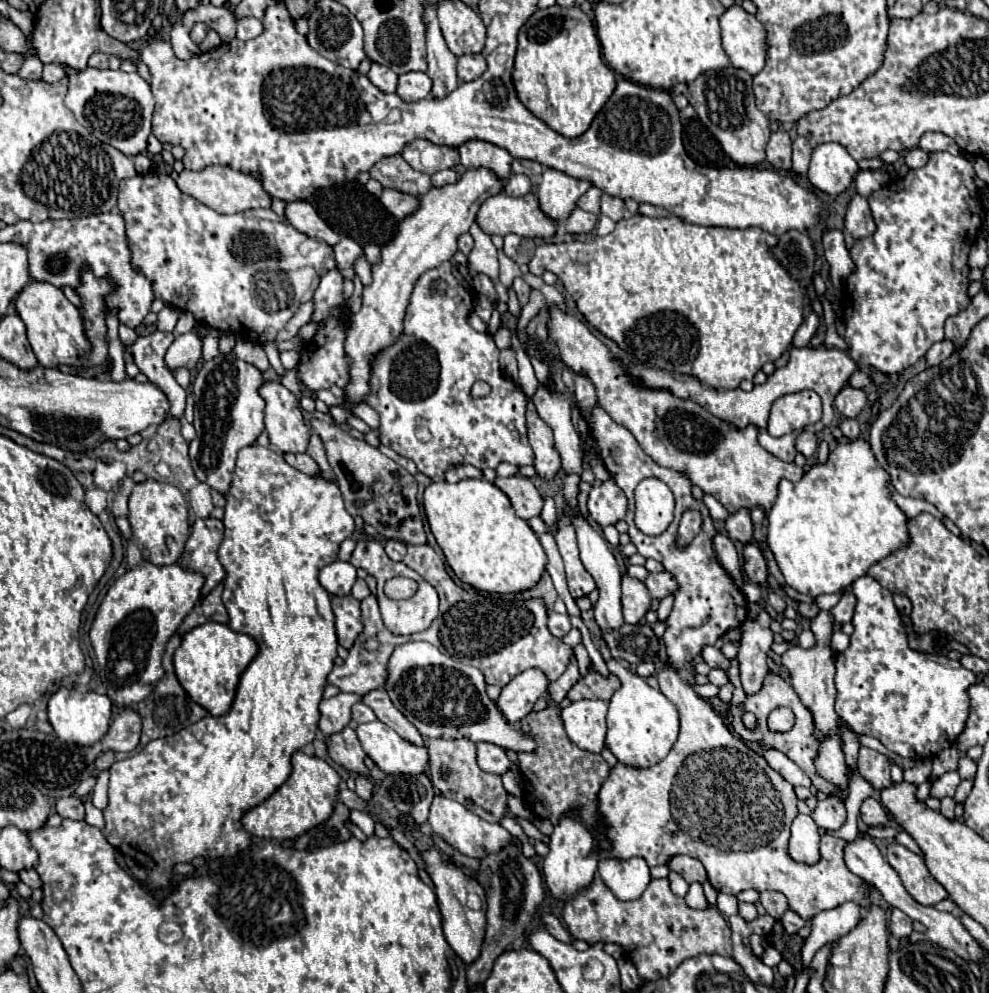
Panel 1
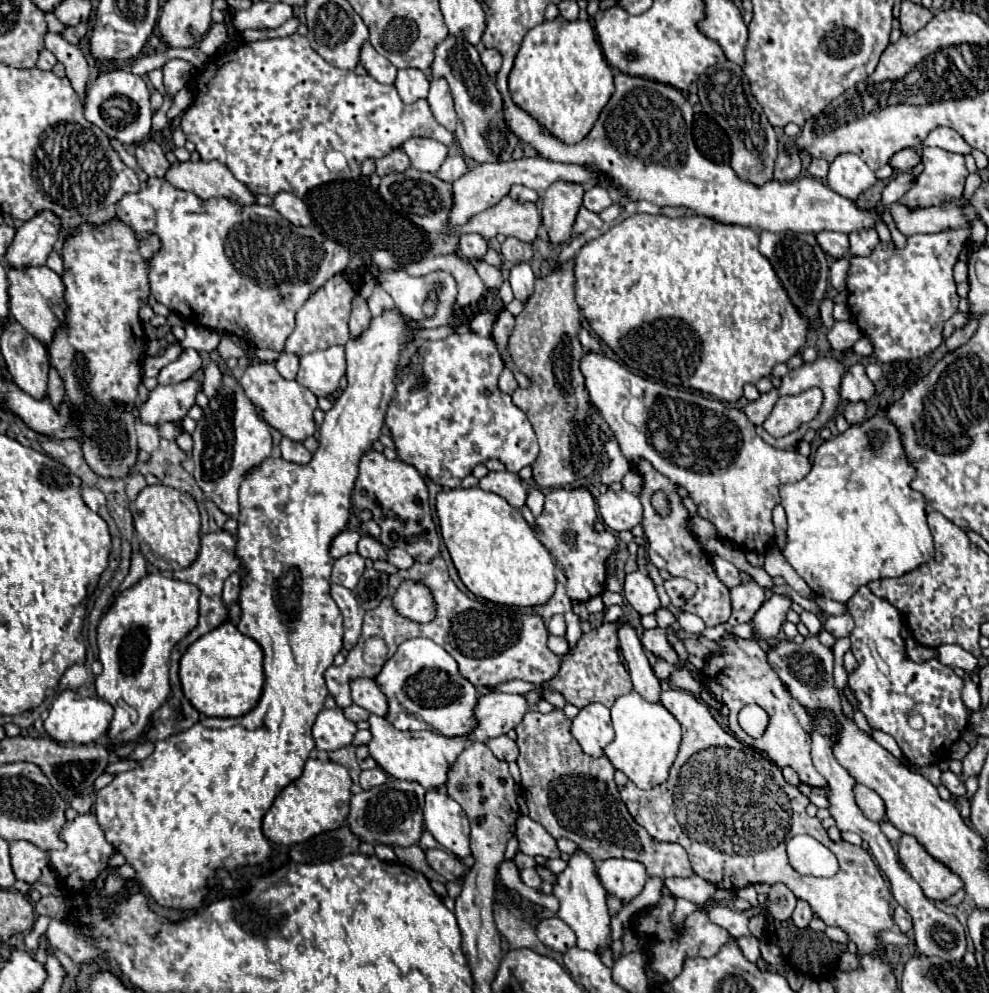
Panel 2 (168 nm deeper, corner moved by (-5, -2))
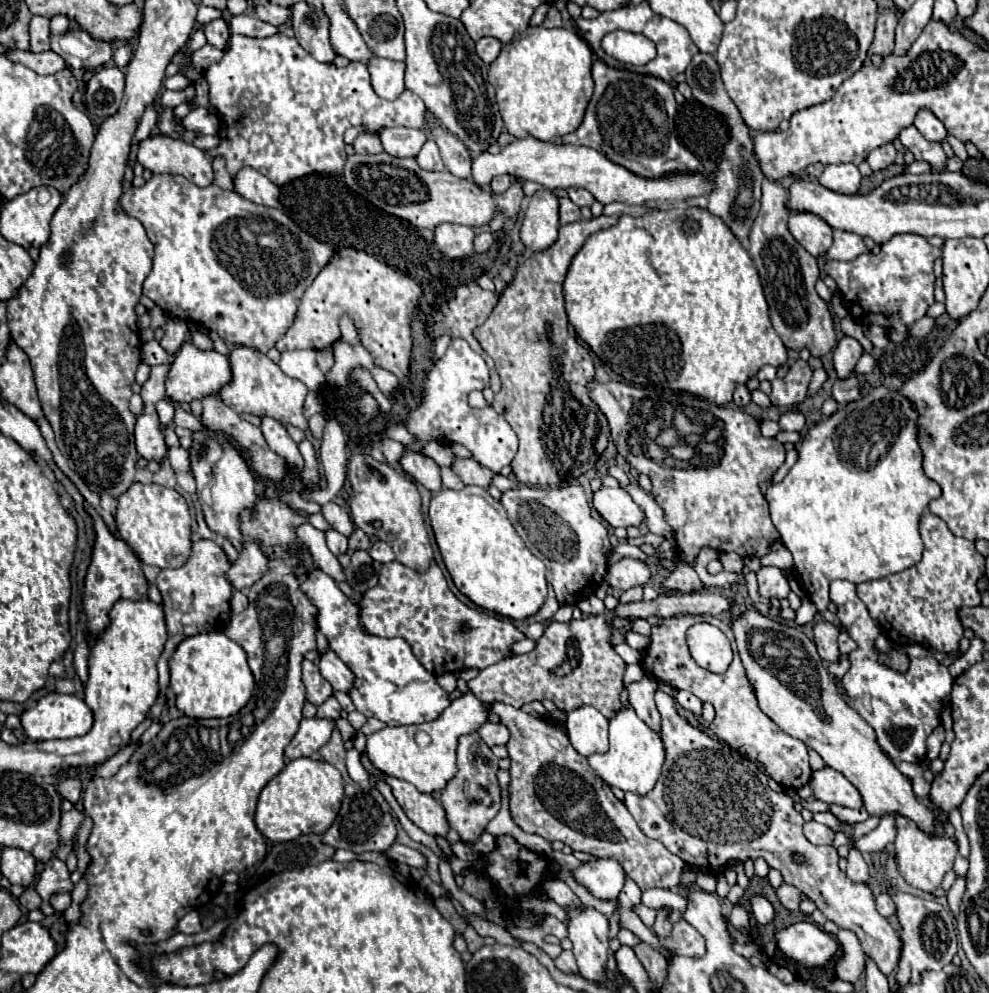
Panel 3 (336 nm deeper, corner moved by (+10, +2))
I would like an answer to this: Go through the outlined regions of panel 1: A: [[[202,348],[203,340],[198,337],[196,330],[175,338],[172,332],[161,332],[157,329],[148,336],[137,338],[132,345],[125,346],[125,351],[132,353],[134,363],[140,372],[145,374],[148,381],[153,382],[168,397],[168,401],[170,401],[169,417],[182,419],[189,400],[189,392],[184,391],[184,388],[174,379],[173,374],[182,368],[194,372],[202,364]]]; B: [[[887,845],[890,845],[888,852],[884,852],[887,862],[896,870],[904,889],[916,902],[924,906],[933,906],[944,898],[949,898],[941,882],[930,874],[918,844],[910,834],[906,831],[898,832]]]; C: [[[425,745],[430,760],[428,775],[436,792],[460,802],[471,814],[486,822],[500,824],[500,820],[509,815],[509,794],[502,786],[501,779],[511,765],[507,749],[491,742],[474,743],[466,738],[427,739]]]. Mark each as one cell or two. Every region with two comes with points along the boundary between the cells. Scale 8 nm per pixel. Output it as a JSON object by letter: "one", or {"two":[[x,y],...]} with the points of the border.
{"A":{"two":[[175,338],[163,357],[163,364],[172,375]]},"B":{"two":[[892,840],[905,845],[920,855]]},"C":{"two":[[477,743],[477,763],[486,771],[500,775]]}}

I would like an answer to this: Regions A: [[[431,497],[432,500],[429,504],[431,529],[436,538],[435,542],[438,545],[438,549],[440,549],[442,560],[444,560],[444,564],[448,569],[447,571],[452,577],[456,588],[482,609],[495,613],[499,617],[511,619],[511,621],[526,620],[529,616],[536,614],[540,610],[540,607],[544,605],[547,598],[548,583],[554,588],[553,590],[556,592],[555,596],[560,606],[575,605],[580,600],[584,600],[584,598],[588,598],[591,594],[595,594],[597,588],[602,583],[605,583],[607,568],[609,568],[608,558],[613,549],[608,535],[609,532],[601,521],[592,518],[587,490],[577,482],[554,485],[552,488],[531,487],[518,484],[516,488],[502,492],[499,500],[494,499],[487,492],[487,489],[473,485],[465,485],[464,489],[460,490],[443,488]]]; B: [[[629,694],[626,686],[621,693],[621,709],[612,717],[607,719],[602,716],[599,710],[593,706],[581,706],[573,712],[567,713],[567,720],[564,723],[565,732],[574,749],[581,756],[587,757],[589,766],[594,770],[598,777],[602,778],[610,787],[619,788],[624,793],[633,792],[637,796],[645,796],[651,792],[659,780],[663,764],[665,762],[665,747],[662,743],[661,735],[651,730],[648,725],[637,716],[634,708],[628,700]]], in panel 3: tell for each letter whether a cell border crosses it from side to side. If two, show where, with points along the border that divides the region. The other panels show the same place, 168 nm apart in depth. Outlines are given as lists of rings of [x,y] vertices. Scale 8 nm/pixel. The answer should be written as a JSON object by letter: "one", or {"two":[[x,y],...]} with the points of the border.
{"A":{"two":[[499,500],[505,510],[507,519],[517,535],[545,566],[547,583]]},"B":{"two":[[609,719],[608,749],[605,752],[592,753],[587,757]]}}

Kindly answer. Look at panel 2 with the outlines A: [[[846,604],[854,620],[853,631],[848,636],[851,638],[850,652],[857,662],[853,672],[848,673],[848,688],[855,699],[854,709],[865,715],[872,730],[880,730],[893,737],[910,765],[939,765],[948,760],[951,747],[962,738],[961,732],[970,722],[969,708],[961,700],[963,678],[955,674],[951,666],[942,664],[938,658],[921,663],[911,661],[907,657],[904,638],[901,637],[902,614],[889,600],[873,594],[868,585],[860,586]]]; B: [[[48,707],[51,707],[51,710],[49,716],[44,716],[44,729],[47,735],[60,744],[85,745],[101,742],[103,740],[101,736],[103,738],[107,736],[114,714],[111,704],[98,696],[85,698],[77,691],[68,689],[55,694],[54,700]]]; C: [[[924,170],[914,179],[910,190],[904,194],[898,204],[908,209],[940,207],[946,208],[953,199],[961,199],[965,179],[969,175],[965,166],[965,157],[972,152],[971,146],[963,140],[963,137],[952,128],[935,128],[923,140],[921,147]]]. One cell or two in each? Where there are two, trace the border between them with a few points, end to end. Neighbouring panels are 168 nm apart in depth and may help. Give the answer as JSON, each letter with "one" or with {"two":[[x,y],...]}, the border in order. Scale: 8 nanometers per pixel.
{"A":"one","B":"one","C":{"two":[[922,147],[941,147],[948,151],[961,153],[964,156]]}}

